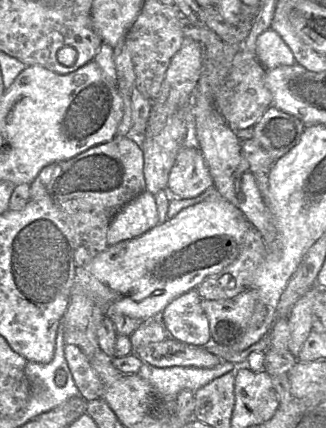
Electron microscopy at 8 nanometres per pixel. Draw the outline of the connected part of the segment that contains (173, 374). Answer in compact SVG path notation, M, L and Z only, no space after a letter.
M227 361L211 368L159 368L143 363L138 374L163 396L175 398L184 389L196 392L202 386L236 368L235 364Z

